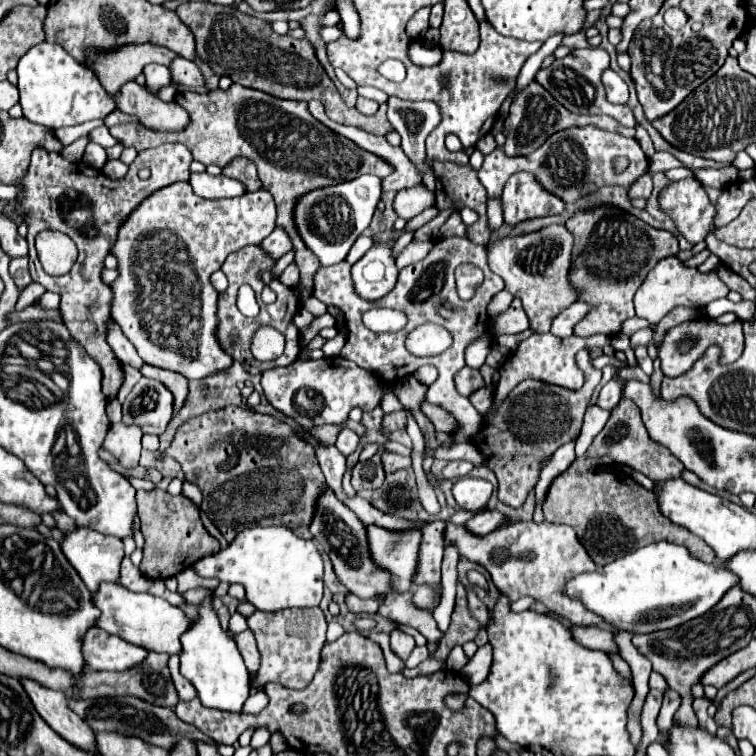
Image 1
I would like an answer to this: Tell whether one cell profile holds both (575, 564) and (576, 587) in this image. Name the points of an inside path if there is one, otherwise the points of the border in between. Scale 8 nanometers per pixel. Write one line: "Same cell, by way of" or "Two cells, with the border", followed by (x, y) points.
Two cells, with the border (596, 567), (594, 572), (585, 572), (584, 574), (573, 576), (571, 580), (567, 580), (562, 591), (565, 596), (583, 603), (585, 608), (591, 611)

